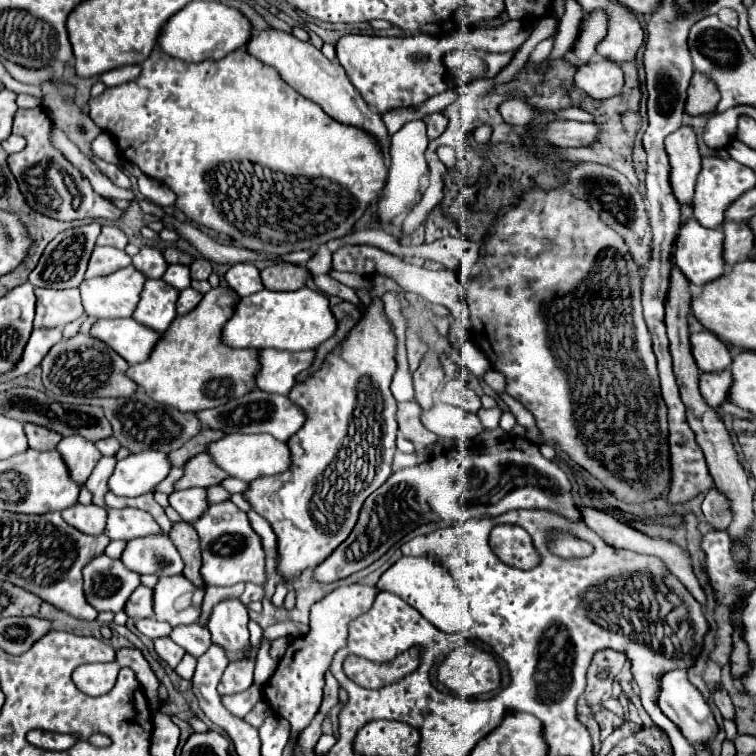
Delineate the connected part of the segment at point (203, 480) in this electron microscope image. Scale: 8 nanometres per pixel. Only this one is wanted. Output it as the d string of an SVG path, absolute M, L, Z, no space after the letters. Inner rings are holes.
M197 454L185 462L183 476L175 482L175 490L187 490L193 486L207 488L219 484L223 478L227 478L227 474L221 468L217 468L207 454Z

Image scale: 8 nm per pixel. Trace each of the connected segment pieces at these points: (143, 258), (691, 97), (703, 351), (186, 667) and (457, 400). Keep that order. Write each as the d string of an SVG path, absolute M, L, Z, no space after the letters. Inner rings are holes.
M141 248L137 256L133 256L133 266L139 272L145 272L147 278L161 278L167 270L167 262L157 248Z
M695 72L687 90L687 102L685 102L685 112L689 116L701 116L701 114L709 114L715 110L719 102L719 92L715 88L715 84L705 78L703 74Z
M707 330L691 334L691 354L701 372L721 372L731 364L727 346Z
M185 654L183 660L179 662L179 666L175 668L175 672L177 672L181 678L191 680L191 676L193 676L193 672L195 672L195 664L197 664L197 658L191 658L189 654Z
M461 380L445 382L445 386L439 392L439 400L445 402L445 404L459 406L467 412L477 412L481 408L479 396L471 388L467 388L467 384L463 384Z

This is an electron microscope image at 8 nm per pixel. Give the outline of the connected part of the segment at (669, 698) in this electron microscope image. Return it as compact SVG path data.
M673 670L669 674L663 676L661 680L661 694L659 694L659 708L663 710L663 714L673 720L679 730L685 734L685 738L697 746L697 744L709 744L715 740L717 732L719 732L719 724L715 722L715 714L711 710L711 706L707 704L707 700L703 698L703 694L687 680L687 672L685 670Z

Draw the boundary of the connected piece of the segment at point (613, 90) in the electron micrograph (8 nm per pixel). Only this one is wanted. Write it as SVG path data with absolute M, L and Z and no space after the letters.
M593 60L577 70L575 86L595 100L607 100L621 92L623 72L611 60Z

